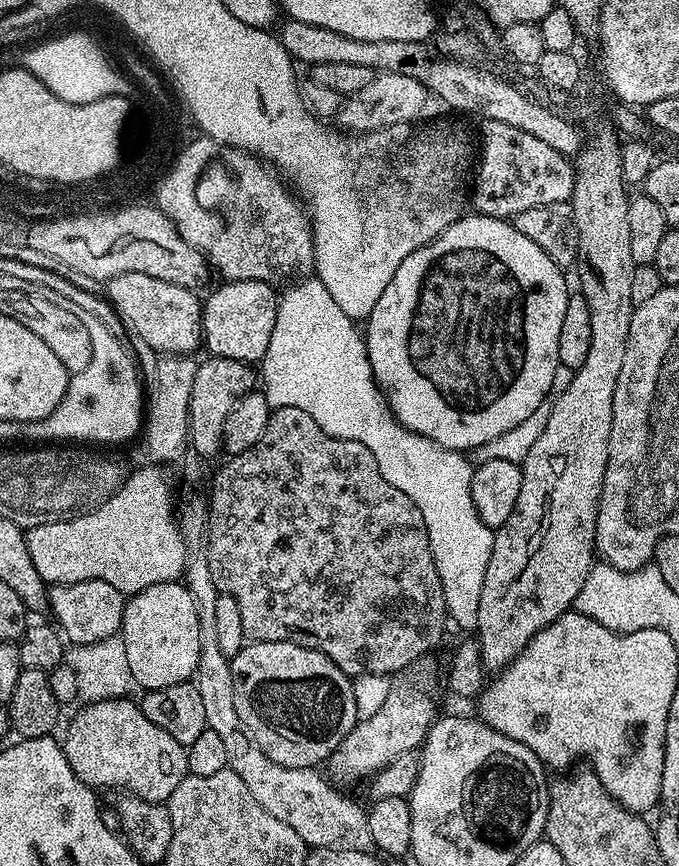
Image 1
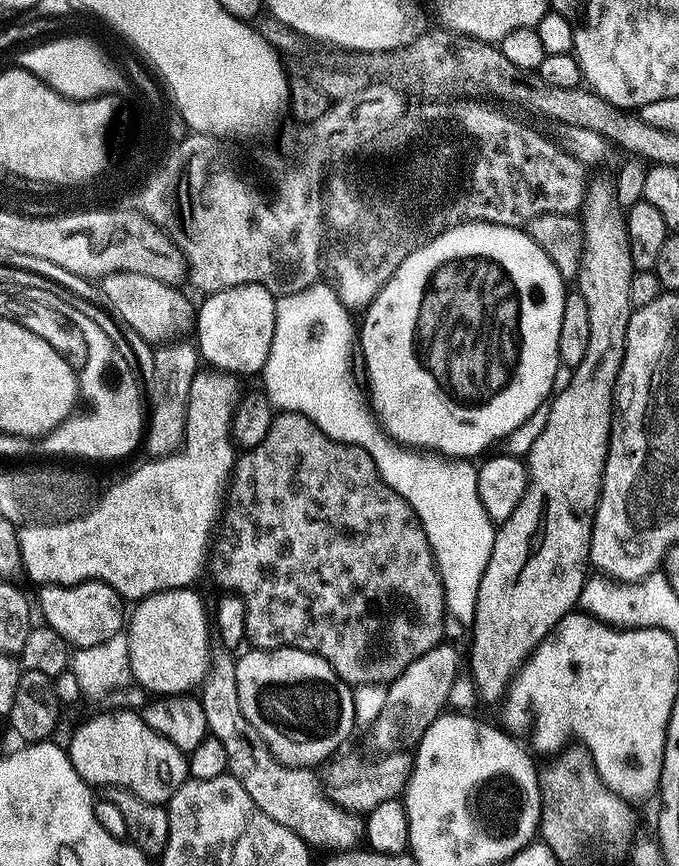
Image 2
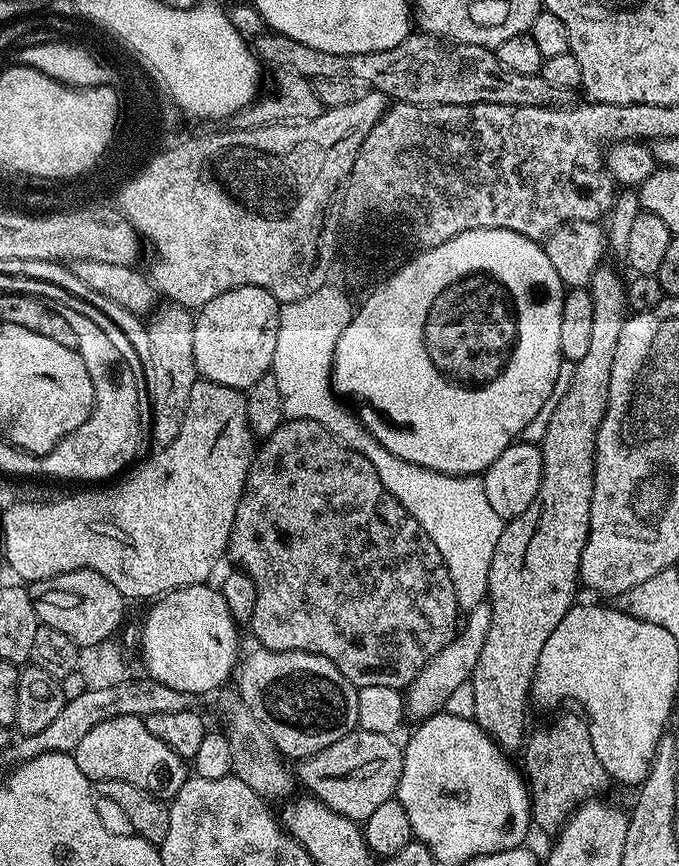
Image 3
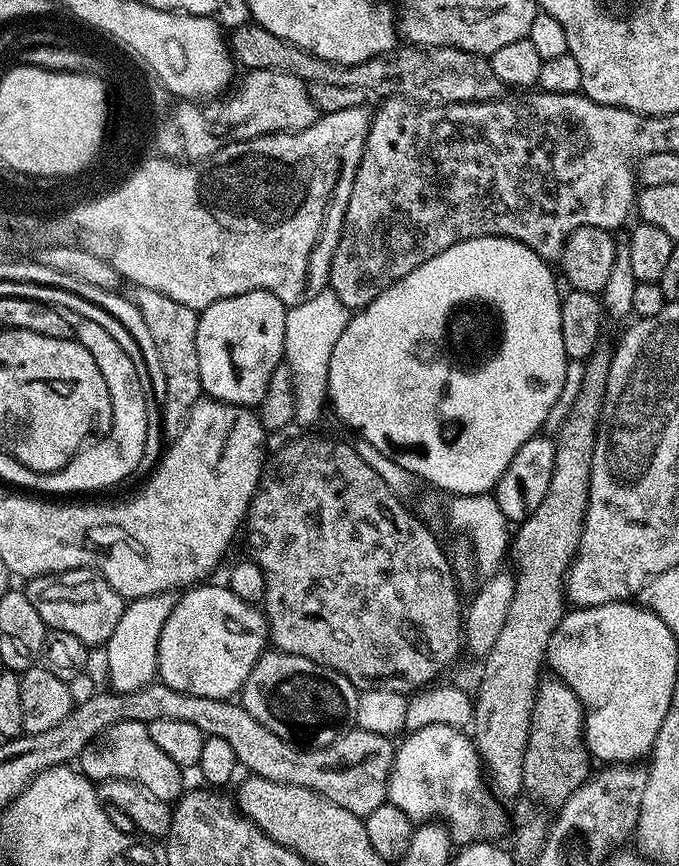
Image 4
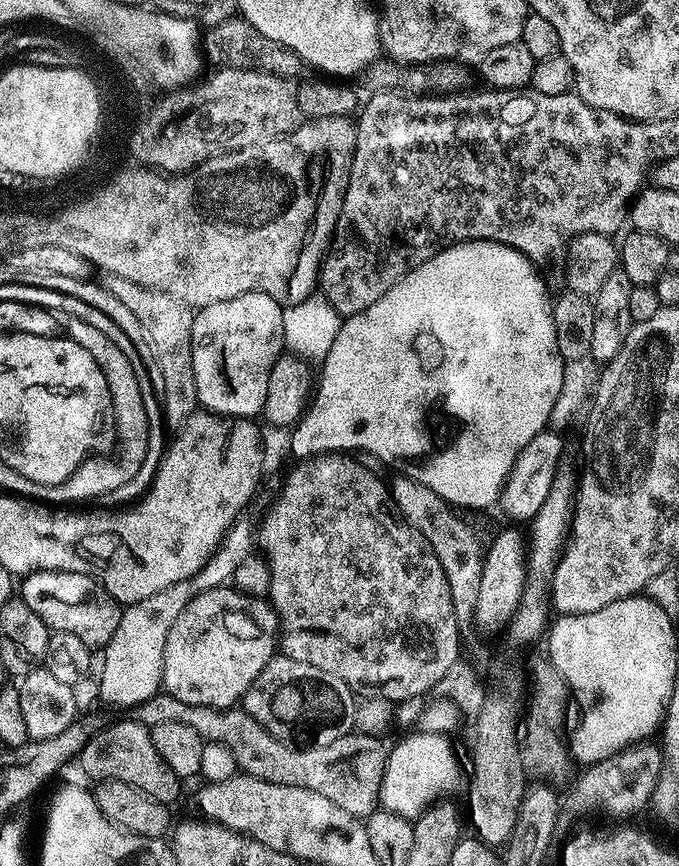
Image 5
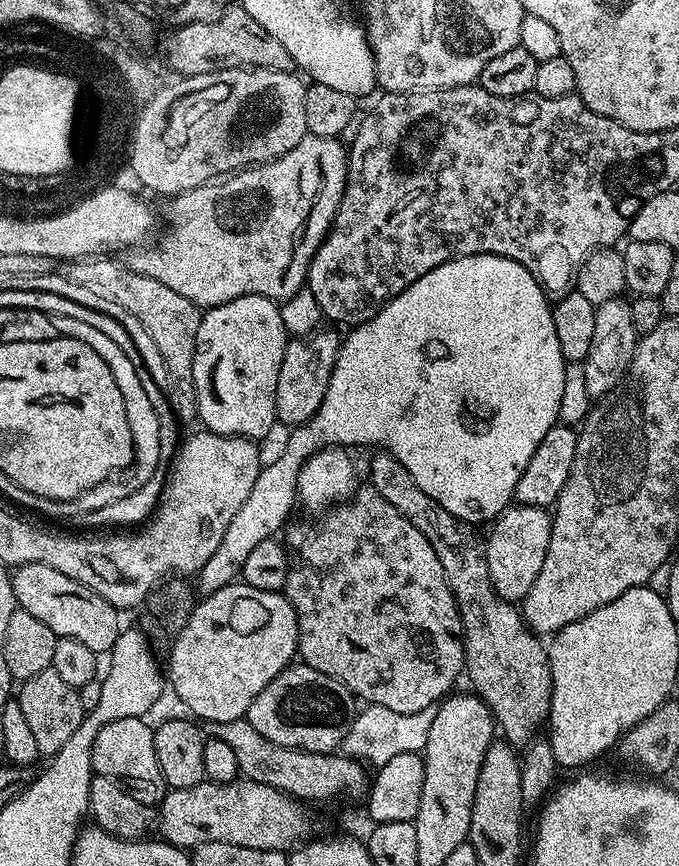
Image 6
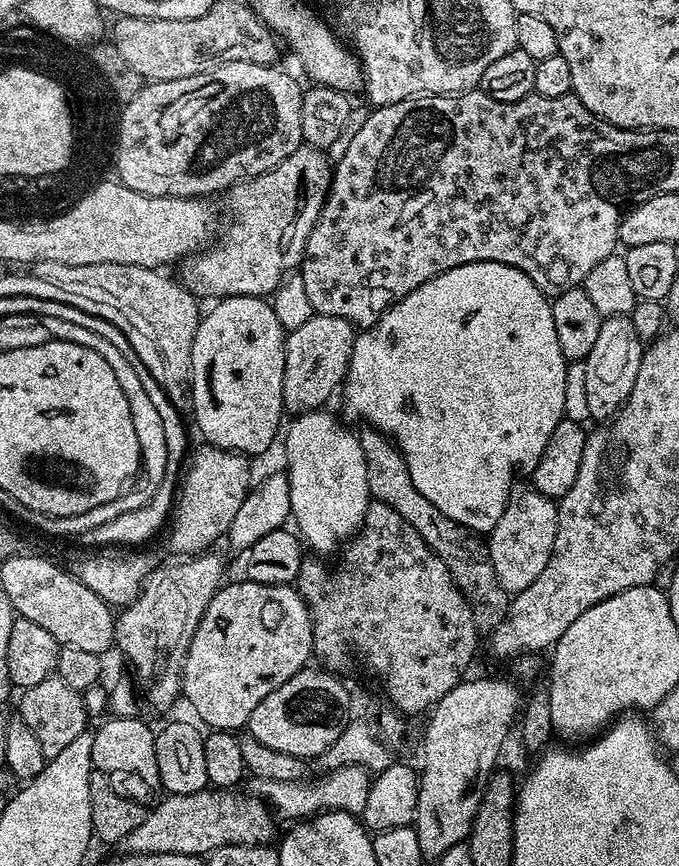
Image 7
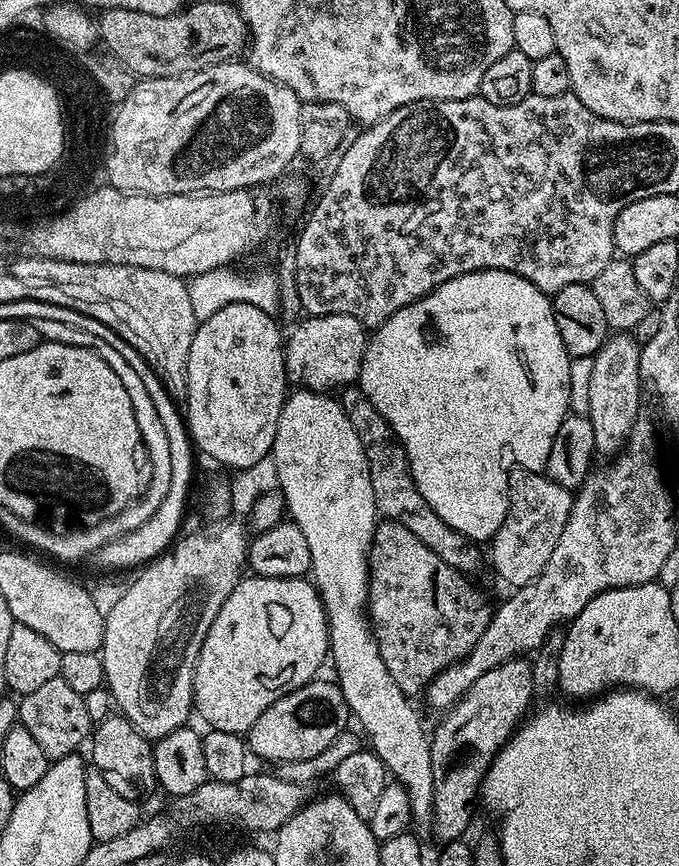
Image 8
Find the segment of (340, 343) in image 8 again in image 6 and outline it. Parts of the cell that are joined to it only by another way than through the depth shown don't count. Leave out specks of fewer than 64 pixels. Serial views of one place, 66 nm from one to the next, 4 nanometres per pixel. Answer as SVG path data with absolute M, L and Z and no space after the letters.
M317 330L303 338L289 339L282 354L282 370L278 370L276 387L276 418L281 425L299 426L312 419L326 398L326 386L330 386L330 374L338 358L342 339L341 333Z

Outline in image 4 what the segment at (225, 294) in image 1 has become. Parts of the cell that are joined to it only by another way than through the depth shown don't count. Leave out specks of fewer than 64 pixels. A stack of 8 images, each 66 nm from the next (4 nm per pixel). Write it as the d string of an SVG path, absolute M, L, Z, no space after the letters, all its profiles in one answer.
M254 290L222 298L199 313L196 331L198 374L205 397L242 408L259 405L274 370L281 367L288 308L274 294Z

